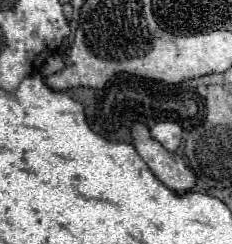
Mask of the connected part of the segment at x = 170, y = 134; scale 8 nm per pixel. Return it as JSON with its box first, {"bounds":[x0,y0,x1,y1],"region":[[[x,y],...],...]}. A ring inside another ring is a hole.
{"bounds":[151,122,181,152],"region":[[[157,122],[151,128],[151,138],[155,138],[165,150],[175,152],[181,144],[181,126],[177,122]]]}

